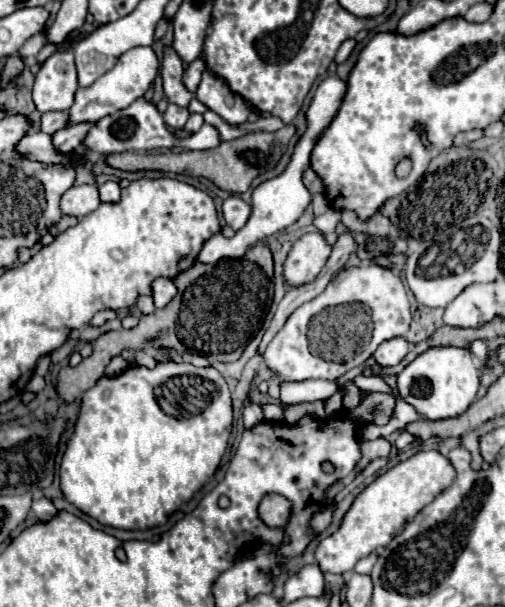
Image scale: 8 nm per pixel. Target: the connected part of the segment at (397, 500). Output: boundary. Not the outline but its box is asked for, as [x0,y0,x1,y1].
[316,450,456,574]

